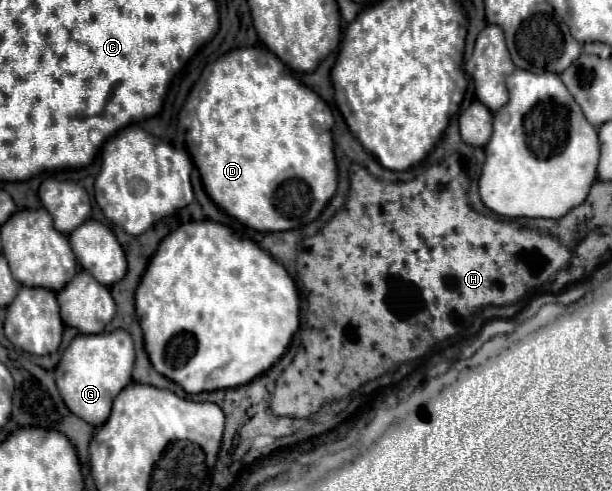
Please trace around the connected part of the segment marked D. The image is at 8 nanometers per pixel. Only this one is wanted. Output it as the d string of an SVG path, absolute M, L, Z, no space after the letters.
M254 45L252 49L232 49L232 53L222 55L205 68L179 113L179 127L181 126L186 132L186 147L202 175L206 193L220 209L224 209L228 215L232 215L234 219L256 231L288 231L308 225L320 215L320 211L336 193L336 161L334 161L332 133L330 133L330 127L334 127L334 115L326 105L326 101L322 101L320 97L316 97L316 105L304 105L304 85L296 81L290 73L292 71L264 45Z

